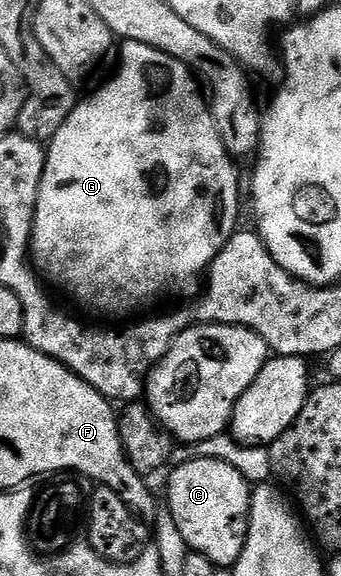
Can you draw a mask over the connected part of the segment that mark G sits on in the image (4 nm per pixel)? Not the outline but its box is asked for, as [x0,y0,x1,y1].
[31,41,241,318]

